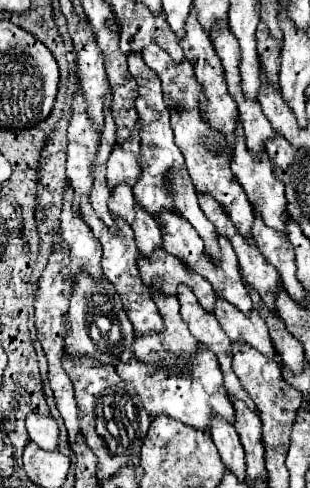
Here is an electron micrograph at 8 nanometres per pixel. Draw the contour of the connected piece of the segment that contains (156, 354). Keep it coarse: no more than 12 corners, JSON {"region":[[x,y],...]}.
{"region":[[177,297],[153,301],[165,323],[163,331],[135,331],[133,355],[145,363],[185,369],[197,339],[179,315]]}

